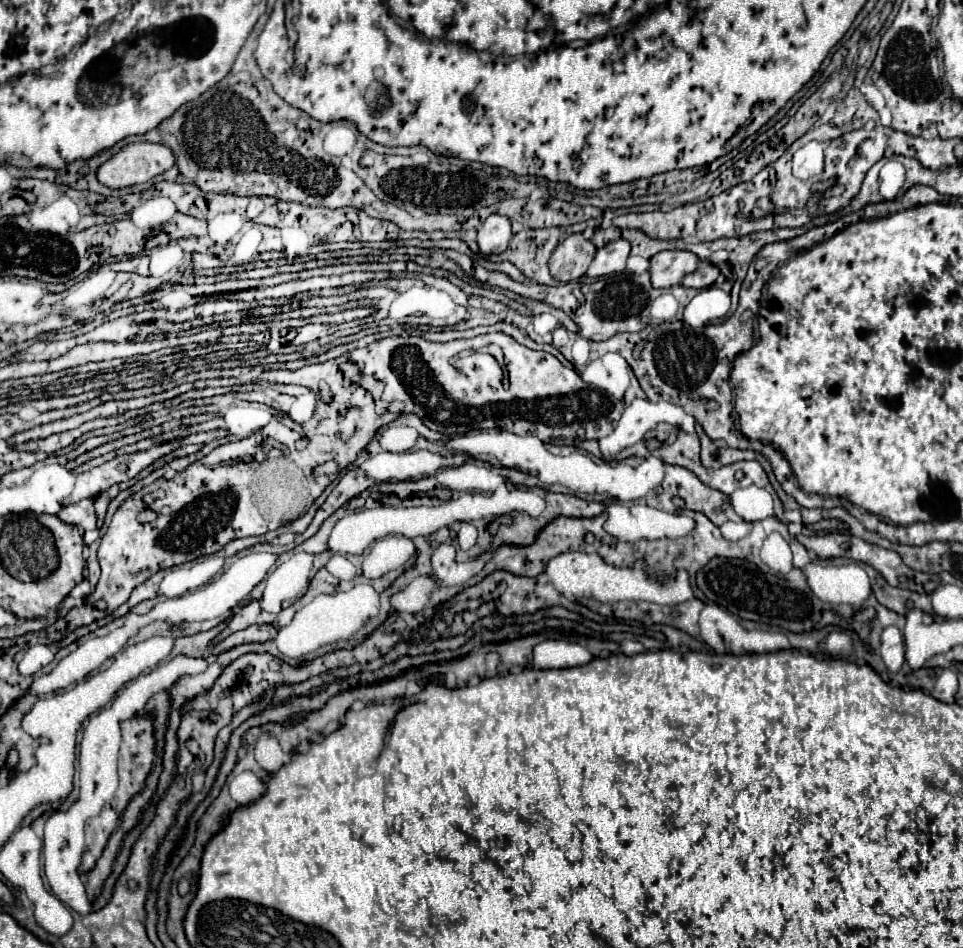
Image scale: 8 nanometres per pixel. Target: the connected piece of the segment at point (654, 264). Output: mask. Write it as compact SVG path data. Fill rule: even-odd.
M662 250L650 258L650 276L654 288L670 288L698 268L698 256L686 250Z

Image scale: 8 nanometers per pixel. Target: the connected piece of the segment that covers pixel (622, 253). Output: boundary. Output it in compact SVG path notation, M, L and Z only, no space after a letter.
M614 240L610 244L606 244L604 248L600 248L596 252L594 262L590 264L586 276L590 278L598 278L604 274L612 274L612 272L622 272L626 266L626 258L630 252L630 242L628 240Z

